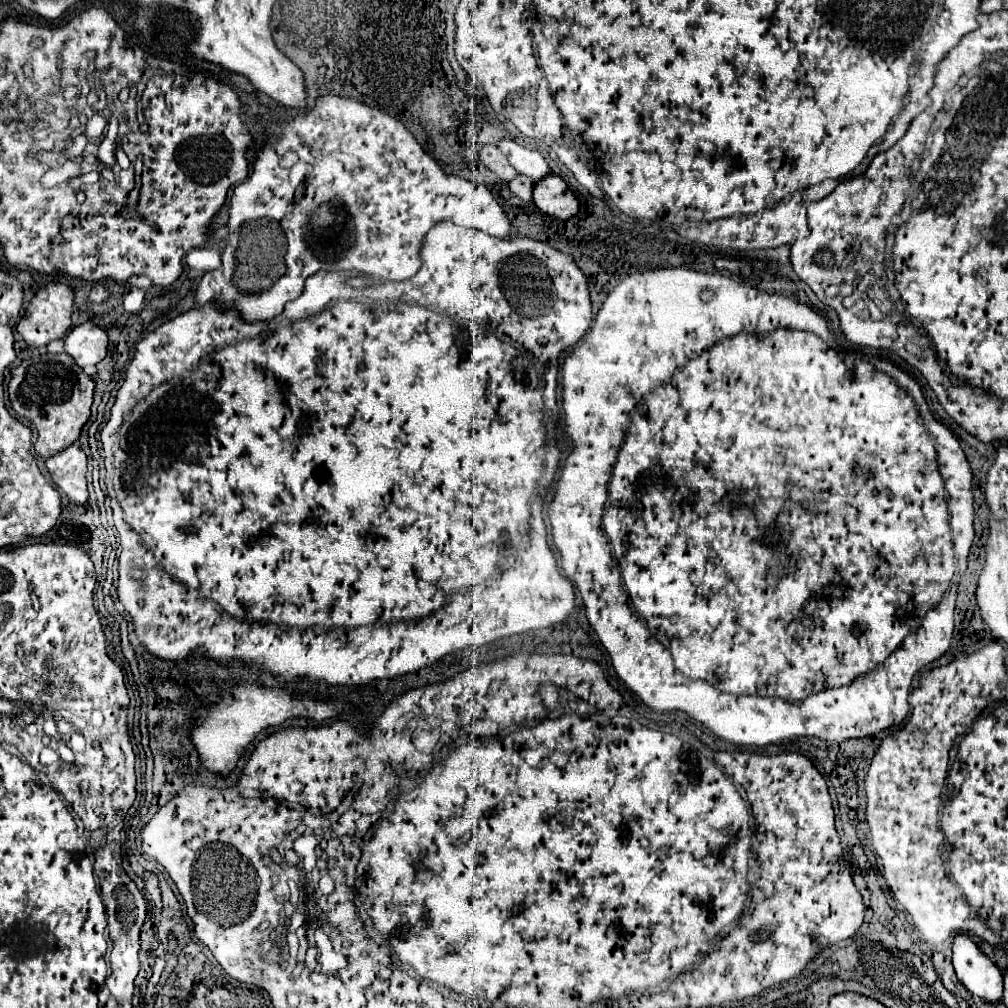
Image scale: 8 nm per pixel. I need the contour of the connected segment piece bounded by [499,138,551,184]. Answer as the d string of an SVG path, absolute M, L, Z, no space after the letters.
M509 138L501 140L499 142L499 148L509 158L511 166L519 174L531 178L535 184L541 182L547 176L547 172L551 172L549 166L547 166L547 162L545 162L545 158L537 150L529 150L525 146L519 146L517 142L513 142Z

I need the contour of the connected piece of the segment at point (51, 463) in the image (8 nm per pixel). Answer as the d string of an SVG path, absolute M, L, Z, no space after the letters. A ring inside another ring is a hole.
M71 444L63 452L47 458L45 464L53 482L67 494L73 504L87 502L87 456L79 444Z

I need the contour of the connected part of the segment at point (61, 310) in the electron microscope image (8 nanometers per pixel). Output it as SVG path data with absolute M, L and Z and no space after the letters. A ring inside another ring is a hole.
M51 280L43 288L39 288L33 300L29 302L23 318L17 324L17 332L31 348L39 348L51 340L65 338L67 330L71 328L71 310L73 310L73 288L67 282Z

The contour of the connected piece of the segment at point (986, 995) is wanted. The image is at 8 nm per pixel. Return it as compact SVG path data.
M963 934L953 940L953 968L961 984L981 1000L999 1002L1003 996L1001 970L987 958L981 948Z

